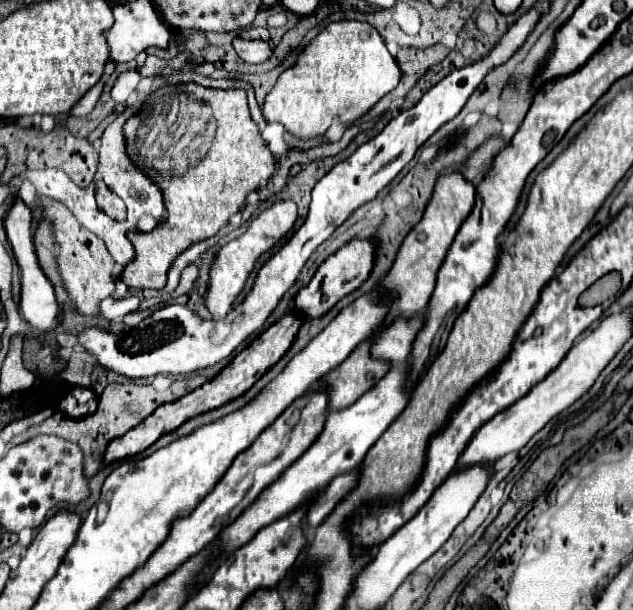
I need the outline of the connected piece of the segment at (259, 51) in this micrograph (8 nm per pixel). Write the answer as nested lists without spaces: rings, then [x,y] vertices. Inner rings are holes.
[[[235,36],[233,48],[235,48],[237,56],[249,64],[259,64],[271,56],[271,48],[263,40],[243,40],[241,36]]]

